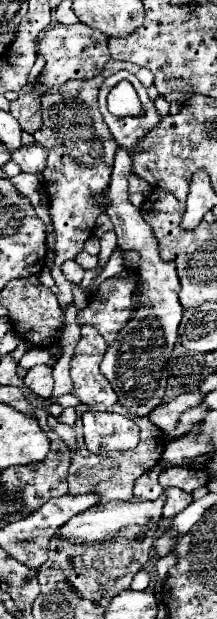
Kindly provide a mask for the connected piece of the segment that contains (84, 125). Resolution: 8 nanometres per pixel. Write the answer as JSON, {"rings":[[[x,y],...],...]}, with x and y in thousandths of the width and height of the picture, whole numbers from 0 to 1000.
{"rings":[[[507,97],[461,123],[406,132],[313,132],[295,136],[295,142],[240,142],[194,155],[203,207],[184,207],[157,223],[175,233],[221,239],[221,258],[194,284],[230,326],[230,349],[258,372],[249,430],[276,430],[295,420],[350,417],[350,410],[378,407],[387,391],[433,378],[442,352],[479,342],[461,323],[479,320],[479,310],[507,297],[525,246],[544,233],[516,226],[516,216],[452,178],[452,145],[498,123],[562,110],[627,120],[673,142],[710,132],[710,123],[700,116],[682,116],[682,110],[627,107],[608,100]]]}

